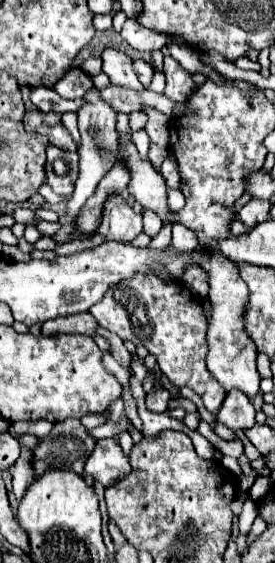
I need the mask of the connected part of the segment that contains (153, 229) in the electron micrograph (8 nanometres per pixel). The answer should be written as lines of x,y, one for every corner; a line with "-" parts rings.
143,209
143,225
145,225
145,233
147,235
151,235
151,237
155,237
159,231
161,231
161,227
163,227
163,221
157,217
157,215
153,215
153,211
147,211
147,209

